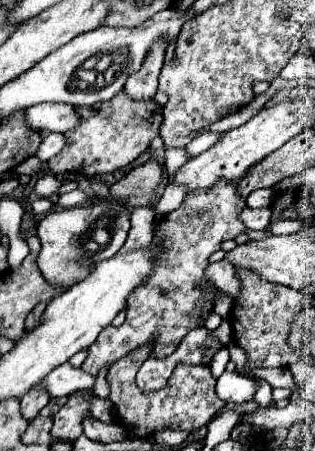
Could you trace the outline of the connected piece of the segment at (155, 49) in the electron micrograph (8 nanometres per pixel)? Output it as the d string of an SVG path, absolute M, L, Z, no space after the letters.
M159 37L151 45L141 69L135 71L133 75L129 75L129 79L125 83L125 91L129 93L129 97L133 97L135 101L153 99L153 95L157 93L157 85L159 85L159 73L161 73L161 67L163 67L163 55L165 55L165 39Z

